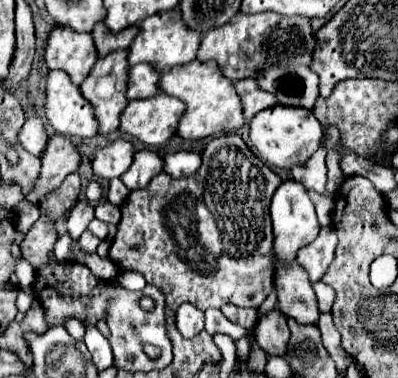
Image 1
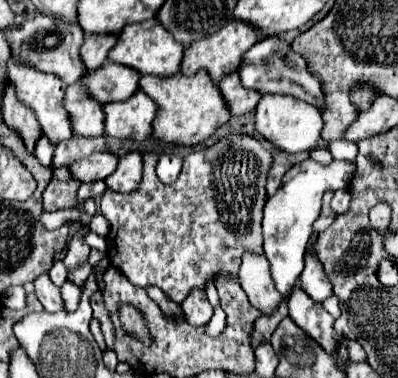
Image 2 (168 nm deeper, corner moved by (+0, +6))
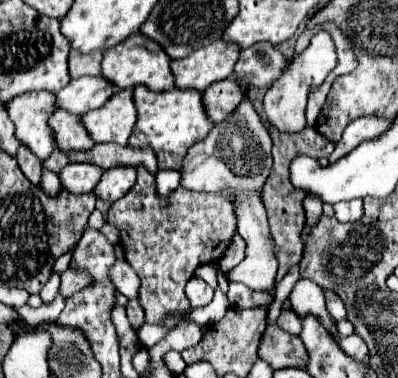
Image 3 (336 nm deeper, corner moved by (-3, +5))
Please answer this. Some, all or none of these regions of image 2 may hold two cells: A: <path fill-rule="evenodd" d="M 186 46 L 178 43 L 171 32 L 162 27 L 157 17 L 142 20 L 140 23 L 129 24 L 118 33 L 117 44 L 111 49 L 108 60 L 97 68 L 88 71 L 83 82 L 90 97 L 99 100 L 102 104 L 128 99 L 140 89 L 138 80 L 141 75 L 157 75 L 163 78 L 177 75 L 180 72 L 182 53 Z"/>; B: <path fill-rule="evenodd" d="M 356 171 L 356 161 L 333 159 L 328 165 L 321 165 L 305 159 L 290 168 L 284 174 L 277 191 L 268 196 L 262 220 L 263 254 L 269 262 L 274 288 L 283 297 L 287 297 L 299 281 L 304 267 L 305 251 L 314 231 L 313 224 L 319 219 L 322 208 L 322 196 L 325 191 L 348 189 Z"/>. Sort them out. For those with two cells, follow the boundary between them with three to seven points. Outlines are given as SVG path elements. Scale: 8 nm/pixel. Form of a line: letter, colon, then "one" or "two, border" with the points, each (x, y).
A: two, border (108, 60), (123, 66), (130, 66), (140, 75)
B: one

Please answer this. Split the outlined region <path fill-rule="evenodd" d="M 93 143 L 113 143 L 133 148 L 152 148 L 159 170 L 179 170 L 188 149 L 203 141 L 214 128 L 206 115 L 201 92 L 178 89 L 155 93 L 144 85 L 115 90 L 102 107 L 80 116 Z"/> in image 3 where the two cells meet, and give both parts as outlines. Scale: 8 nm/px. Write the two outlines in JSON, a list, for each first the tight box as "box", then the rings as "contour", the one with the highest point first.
[{"box":[127,85,214,170],"contour":[[[144,85],[133,87],[137,121],[127,145],[133,148],[152,148],[159,170],[179,170],[188,149],[203,141],[214,128],[206,115],[201,92],[195,89],[178,89],[155,93]]]},{"box":[80,88,137,145],"contour":[[[133,88],[115,90],[102,107],[80,116],[93,143],[127,145],[137,121]]]}]

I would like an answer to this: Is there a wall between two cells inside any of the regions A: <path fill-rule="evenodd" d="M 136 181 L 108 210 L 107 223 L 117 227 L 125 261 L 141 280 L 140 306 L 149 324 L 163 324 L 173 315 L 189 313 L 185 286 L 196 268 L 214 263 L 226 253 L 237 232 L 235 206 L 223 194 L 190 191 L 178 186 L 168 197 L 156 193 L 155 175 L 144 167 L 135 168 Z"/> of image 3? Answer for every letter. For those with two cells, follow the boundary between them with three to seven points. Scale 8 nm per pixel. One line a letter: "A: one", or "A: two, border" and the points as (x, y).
A: one

